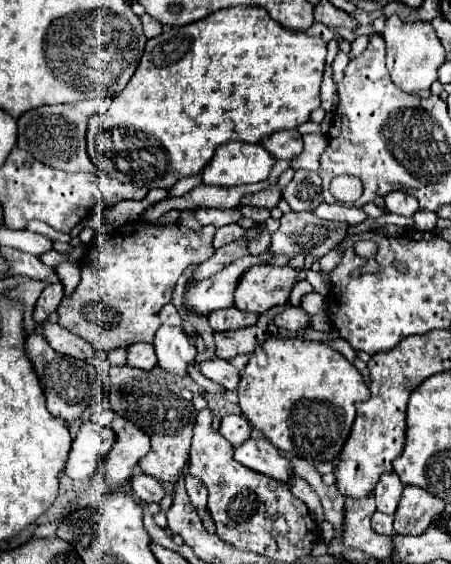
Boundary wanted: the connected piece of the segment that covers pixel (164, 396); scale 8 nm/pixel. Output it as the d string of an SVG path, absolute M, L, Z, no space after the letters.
M127 365L111 367L109 369L111 381L111 405L113 411L135 425L139 425L151 437L151 451L139 461L139 467L145 475L155 477L157 481L175 483L185 469L191 449L193 425L197 411L193 409L191 401L181 399L181 389L169 377L165 377L159 369L151 371L137 371Z

